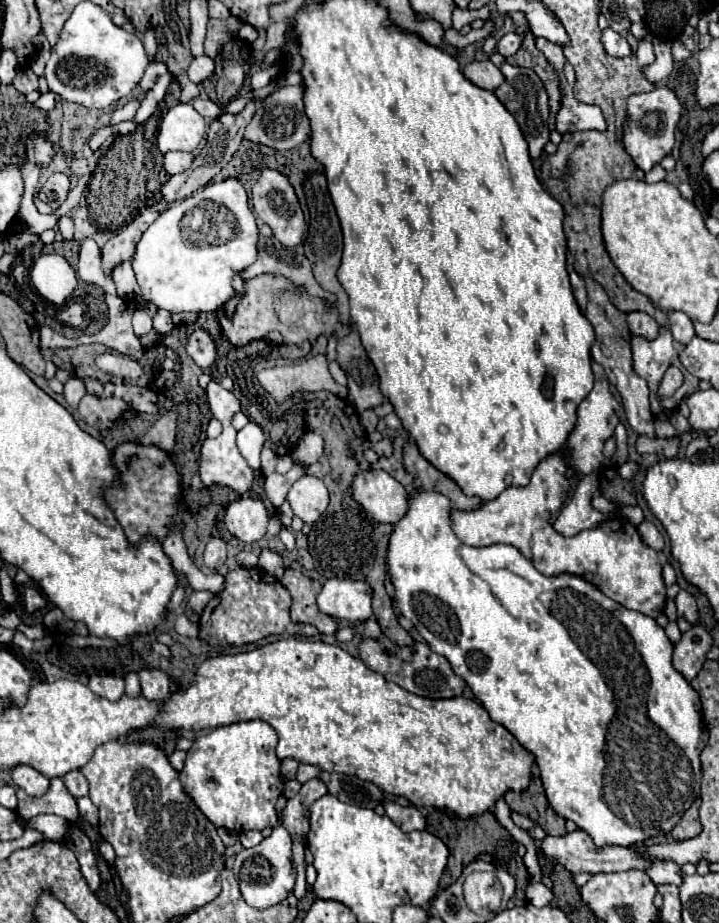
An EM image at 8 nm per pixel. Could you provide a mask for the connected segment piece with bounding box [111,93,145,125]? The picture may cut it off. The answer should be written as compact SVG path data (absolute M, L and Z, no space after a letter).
M141 93L141 97L137 97L137 99L133 99L133 101L121 105L121 107L117 107L115 113L113 113L113 117L111 117L111 125L119 125L119 123L123 123L123 121L133 119L143 99L145 99L145 93Z

